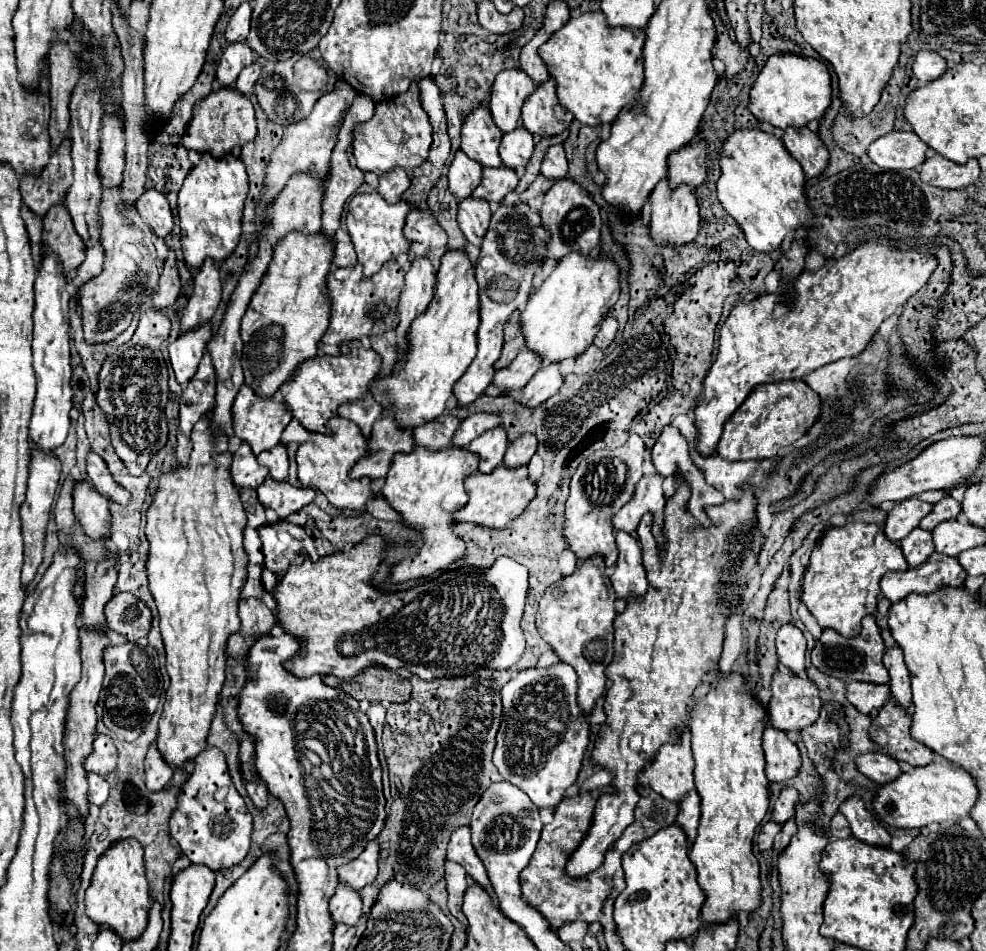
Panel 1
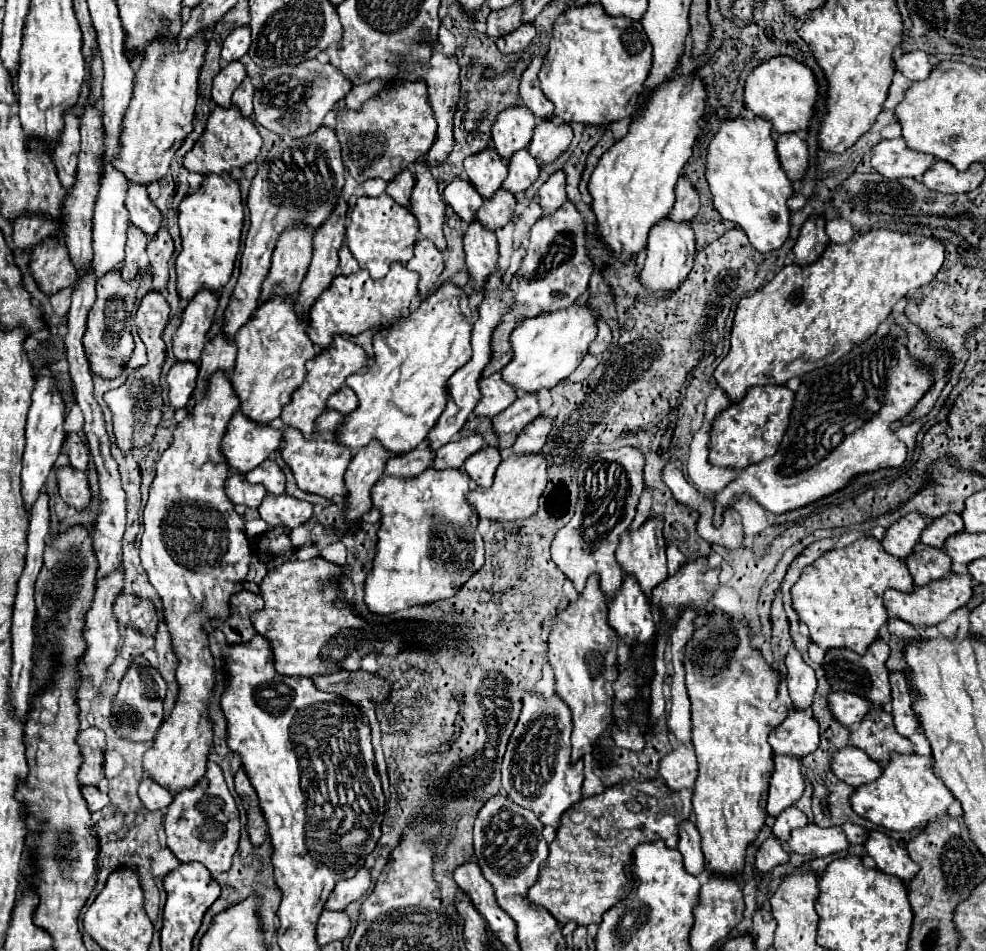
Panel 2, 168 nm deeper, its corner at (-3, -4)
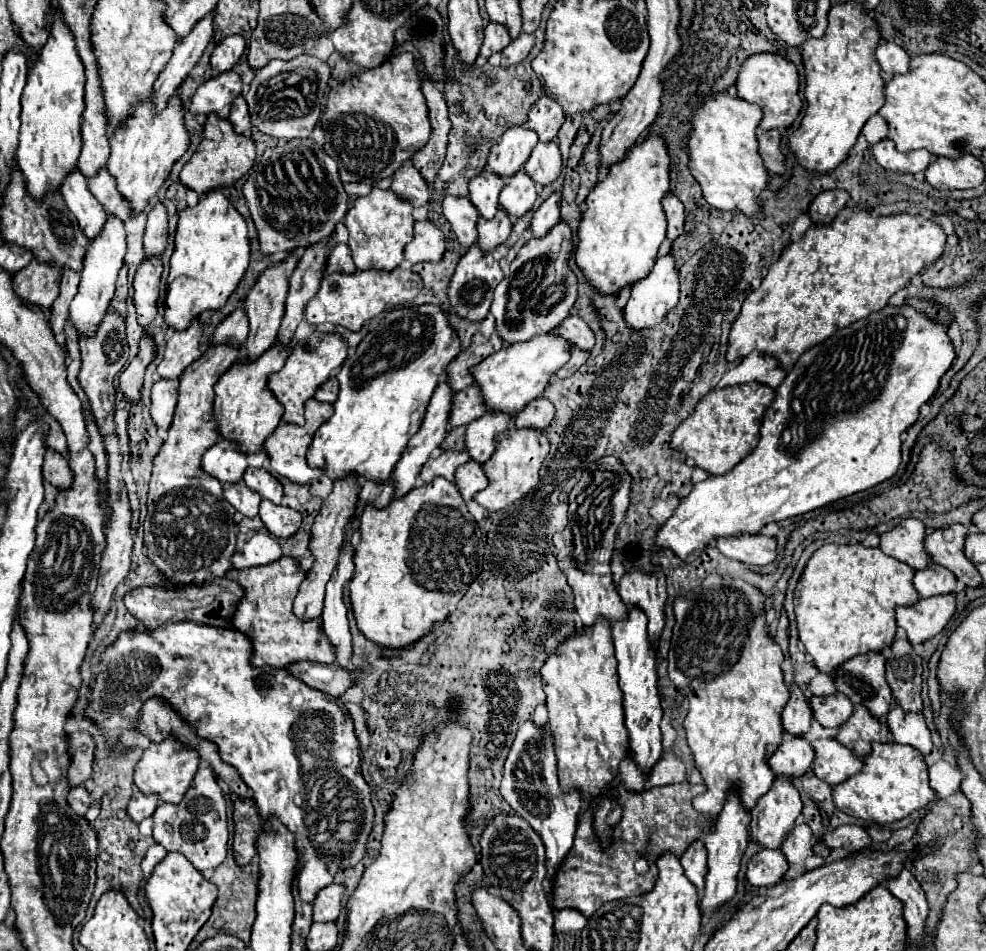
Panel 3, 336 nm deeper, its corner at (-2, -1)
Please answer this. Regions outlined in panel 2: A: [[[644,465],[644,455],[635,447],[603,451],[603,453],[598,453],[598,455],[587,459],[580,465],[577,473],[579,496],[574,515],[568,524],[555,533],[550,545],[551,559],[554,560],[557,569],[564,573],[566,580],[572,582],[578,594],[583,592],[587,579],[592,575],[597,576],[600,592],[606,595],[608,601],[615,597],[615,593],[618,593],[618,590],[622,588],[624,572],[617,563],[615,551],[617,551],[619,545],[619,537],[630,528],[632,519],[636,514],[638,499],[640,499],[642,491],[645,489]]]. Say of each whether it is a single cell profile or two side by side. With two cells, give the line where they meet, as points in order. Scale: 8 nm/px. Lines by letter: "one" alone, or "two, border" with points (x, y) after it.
A: one

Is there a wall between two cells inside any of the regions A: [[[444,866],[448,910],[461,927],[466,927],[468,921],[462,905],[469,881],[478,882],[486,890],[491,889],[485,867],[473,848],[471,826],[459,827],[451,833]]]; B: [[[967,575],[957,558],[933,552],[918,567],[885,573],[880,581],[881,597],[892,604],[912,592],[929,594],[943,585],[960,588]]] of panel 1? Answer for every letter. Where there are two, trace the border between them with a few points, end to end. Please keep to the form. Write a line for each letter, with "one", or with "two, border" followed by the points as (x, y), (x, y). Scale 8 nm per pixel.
A: two, border (446, 860), (454, 860), (460, 864), (469, 880)
B: one

